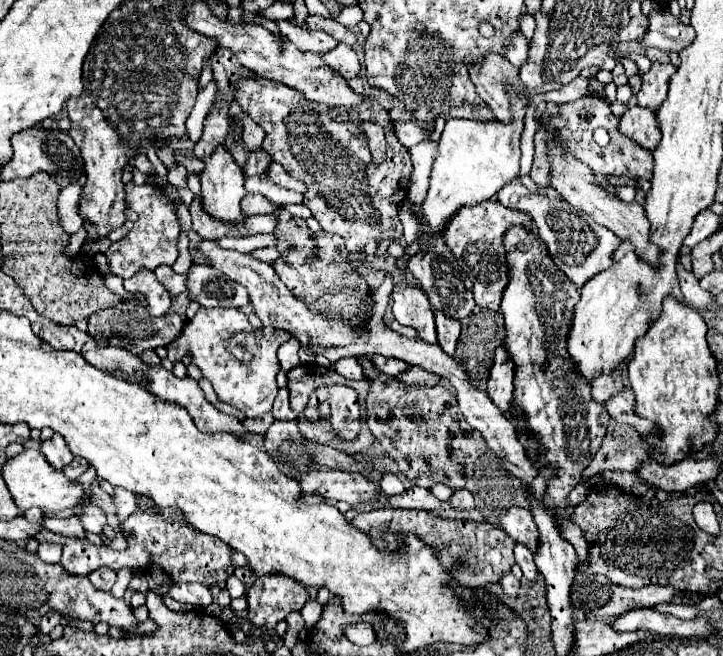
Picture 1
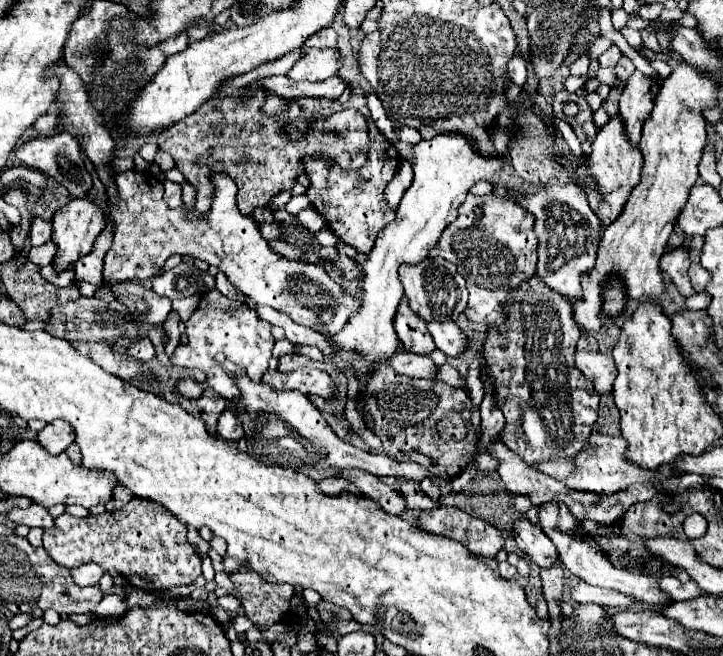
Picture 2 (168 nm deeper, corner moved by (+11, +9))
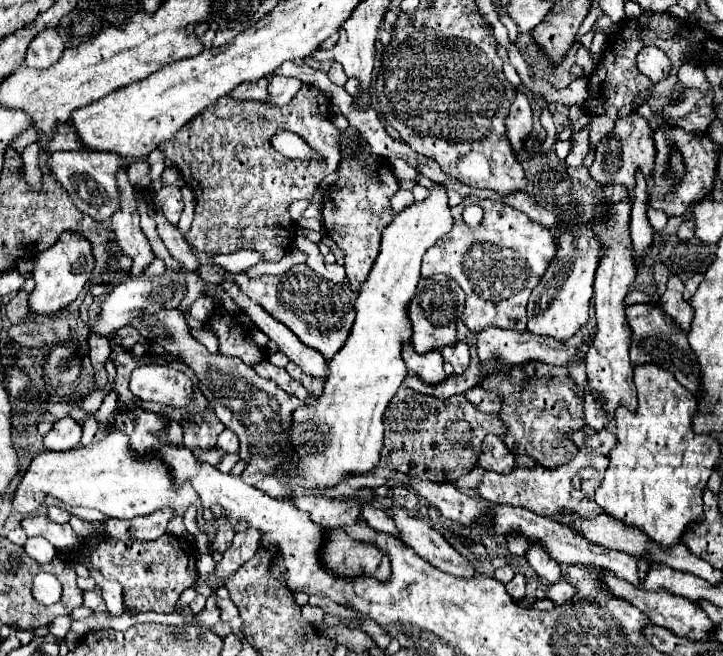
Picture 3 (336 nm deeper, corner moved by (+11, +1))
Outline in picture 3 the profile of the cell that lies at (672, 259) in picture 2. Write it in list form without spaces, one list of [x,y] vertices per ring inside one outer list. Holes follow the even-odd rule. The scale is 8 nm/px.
[[[670,274],[668,288],[662,294],[660,304],[662,304],[664,312],[678,322],[680,328],[688,330],[690,322],[692,322],[692,306],[682,298],[682,292],[684,292],[684,282],[676,274]]]

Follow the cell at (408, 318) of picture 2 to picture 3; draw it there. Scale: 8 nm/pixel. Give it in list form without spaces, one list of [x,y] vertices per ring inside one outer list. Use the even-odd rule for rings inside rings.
[[[404,344],[402,358],[404,358],[408,370],[414,372],[416,376],[420,376],[428,384],[436,384],[436,382],[446,378],[444,368],[442,368],[444,360],[442,360],[438,350],[430,350],[426,354],[418,354],[412,344]]]

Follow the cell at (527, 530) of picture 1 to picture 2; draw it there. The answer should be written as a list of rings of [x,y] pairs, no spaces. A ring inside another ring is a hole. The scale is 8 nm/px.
[[[526,518],[514,522],[514,538],[518,548],[540,568],[550,568],[558,560],[556,546],[544,534],[542,526],[530,524]]]

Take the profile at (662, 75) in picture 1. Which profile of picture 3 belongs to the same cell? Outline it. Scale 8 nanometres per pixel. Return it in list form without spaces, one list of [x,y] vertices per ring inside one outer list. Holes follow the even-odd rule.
[[[628,114],[626,118],[616,120],[616,126],[610,132],[610,136],[604,136],[596,144],[596,160],[590,166],[590,174],[596,182],[620,182],[632,190],[636,168],[642,168],[644,174],[652,174],[654,156],[656,156],[656,148],[654,148],[652,128],[642,116]]]

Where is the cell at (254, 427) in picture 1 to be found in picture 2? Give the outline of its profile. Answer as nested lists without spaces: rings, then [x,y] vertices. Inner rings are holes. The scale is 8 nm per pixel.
[[[226,410],[220,420],[218,420],[218,436],[226,438],[226,442],[236,442],[244,436],[242,424],[238,422],[238,418],[234,416],[232,410]]]

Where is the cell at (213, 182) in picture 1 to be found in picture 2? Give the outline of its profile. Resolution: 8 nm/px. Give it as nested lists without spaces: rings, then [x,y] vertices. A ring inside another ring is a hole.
[[[134,170],[118,172],[116,184],[120,204],[110,206],[116,232],[112,248],[104,256],[104,280],[144,282],[158,274],[172,254],[192,256],[220,268],[230,284],[254,302],[288,314],[300,326],[330,336],[338,334],[354,310],[358,310],[360,300],[342,290],[320,264],[296,262],[272,252],[268,242],[260,236],[258,224],[250,216],[240,214],[236,206],[236,184],[232,178],[226,174],[214,174],[212,180],[216,186],[212,210],[198,216],[196,210],[169,208],[162,198],[164,186],[156,184],[152,174]]]

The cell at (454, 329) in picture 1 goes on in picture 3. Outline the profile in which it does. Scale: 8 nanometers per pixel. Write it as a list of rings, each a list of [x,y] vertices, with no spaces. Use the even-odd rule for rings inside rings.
[[[456,342],[452,346],[444,346],[440,350],[444,362],[452,364],[454,372],[456,374],[462,374],[466,368],[468,368],[468,362],[470,362],[470,354],[468,354],[468,344],[466,342]]]

